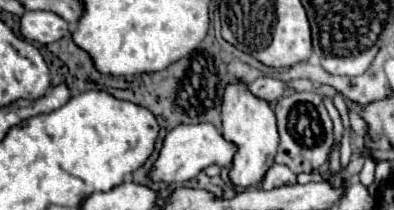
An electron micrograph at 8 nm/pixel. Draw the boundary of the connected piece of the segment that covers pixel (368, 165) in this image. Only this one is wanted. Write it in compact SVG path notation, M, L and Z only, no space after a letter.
M367 157L365 159L365 165L363 165L363 169L361 169L361 183L365 185L365 187L369 187L373 181L375 181L375 159L373 157Z

